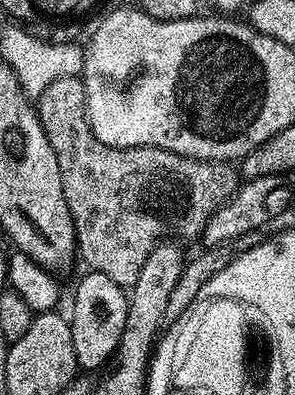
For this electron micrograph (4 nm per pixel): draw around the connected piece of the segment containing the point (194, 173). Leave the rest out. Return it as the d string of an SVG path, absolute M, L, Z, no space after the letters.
M67 74L53 80L38 91L37 109L45 136L57 152L57 164L61 164L61 184L73 216L78 257L121 287L134 286L151 247L166 239L170 230L198 239L215 209L229 201L241 185L236 167L234 170L227 162L186 158L156 146L118 150L101 144L91 135L83 110L82 77Z

